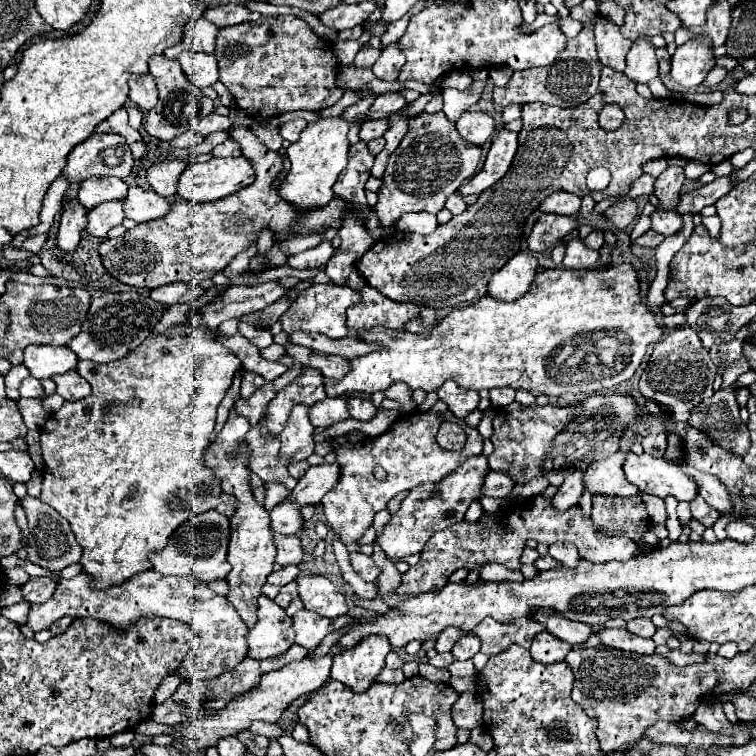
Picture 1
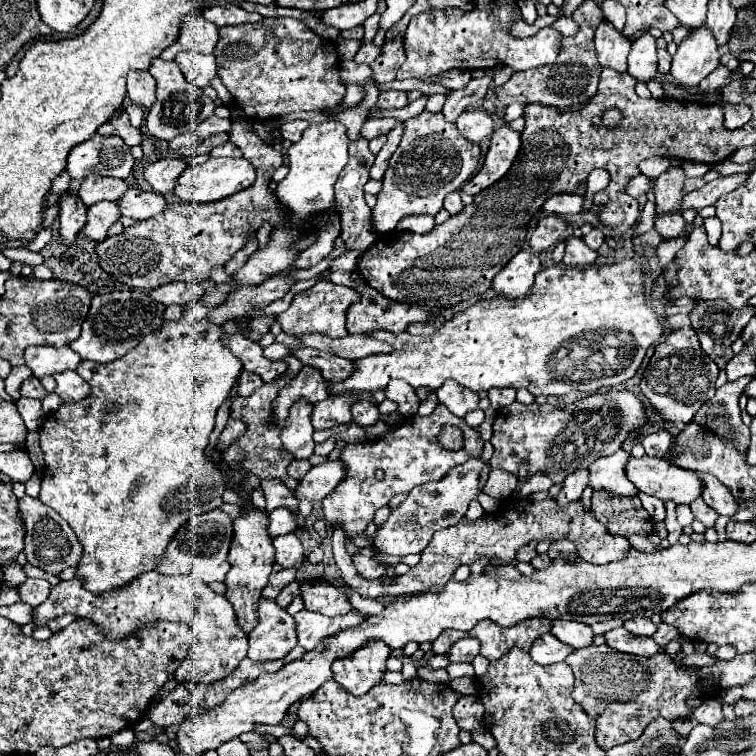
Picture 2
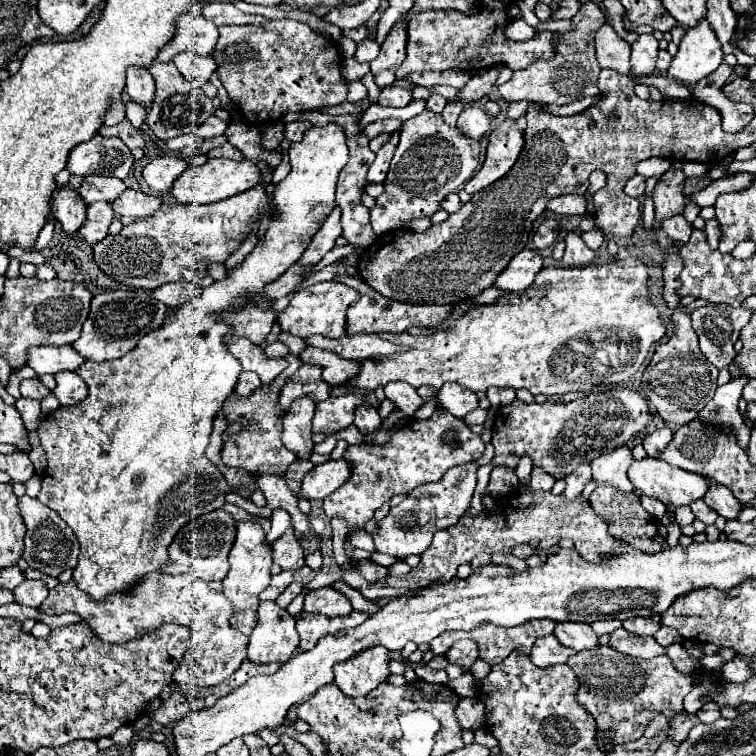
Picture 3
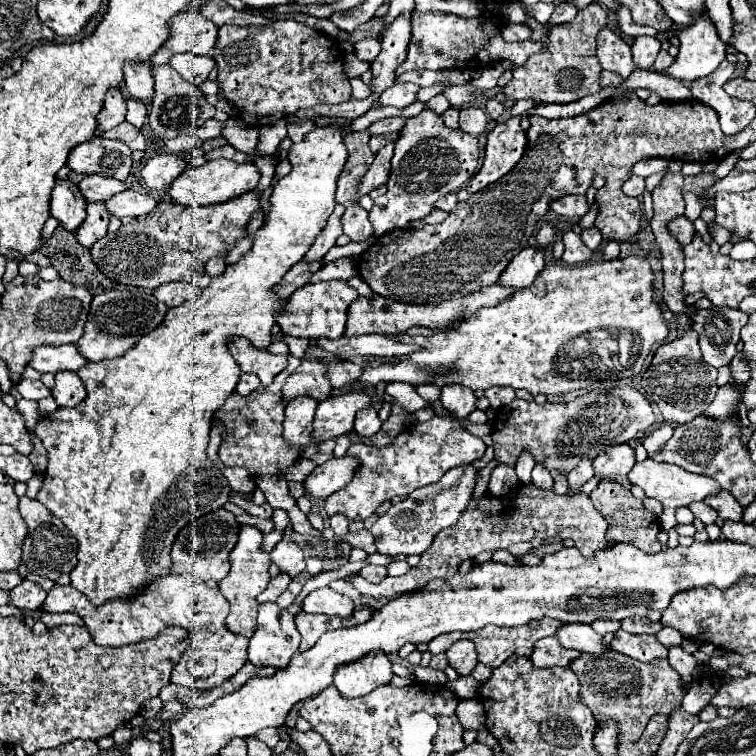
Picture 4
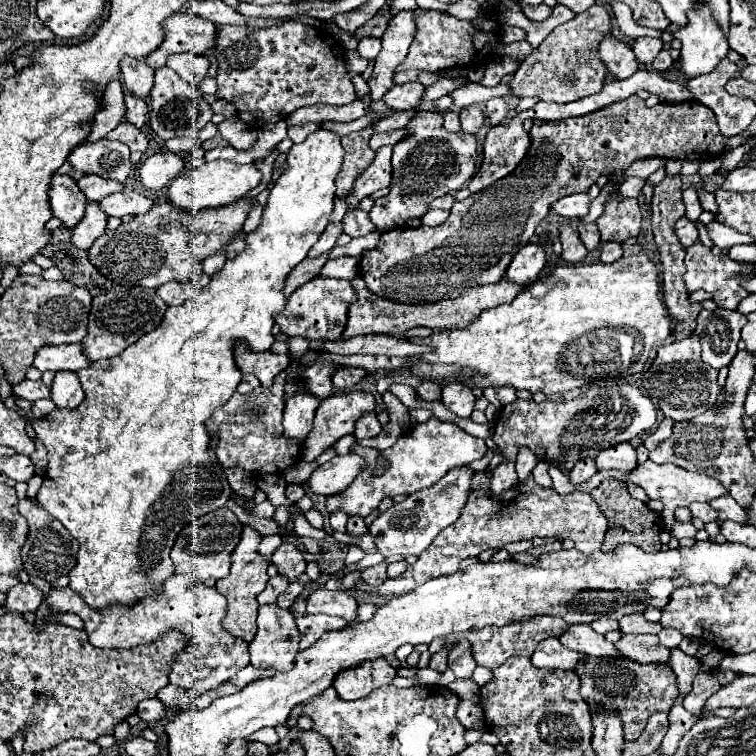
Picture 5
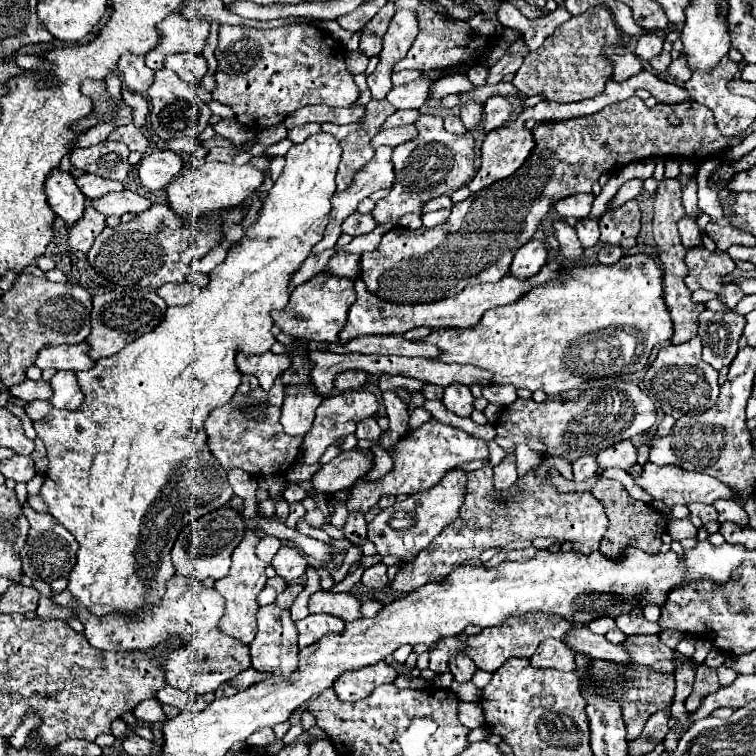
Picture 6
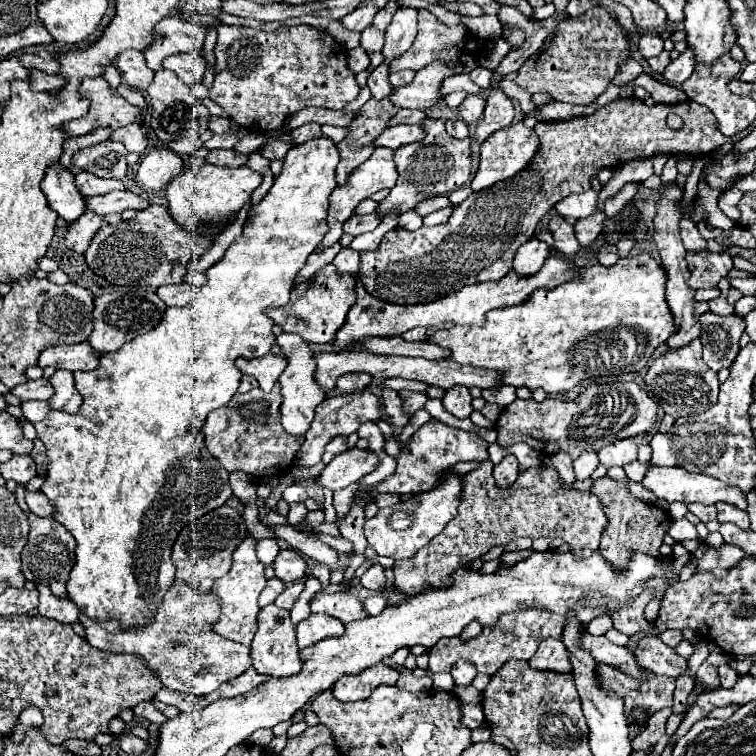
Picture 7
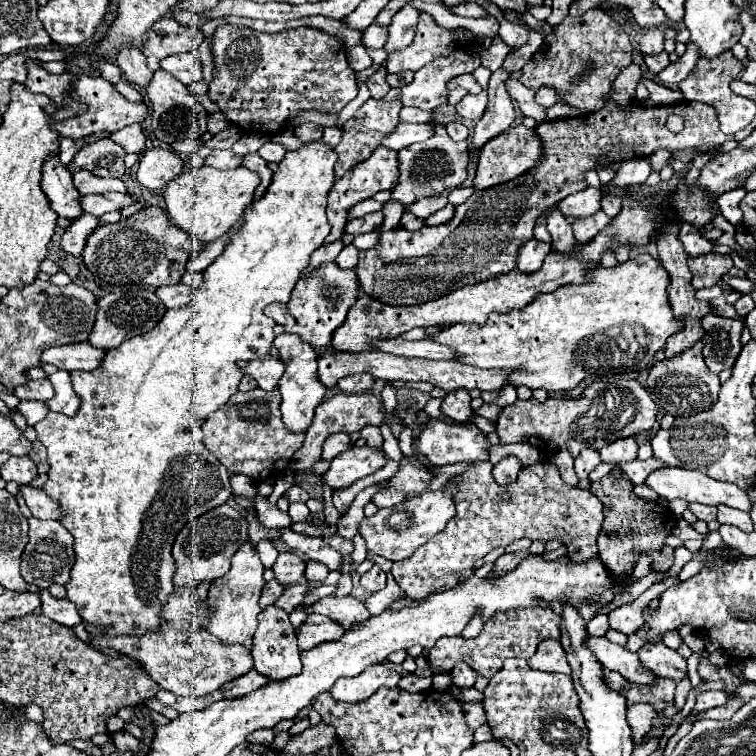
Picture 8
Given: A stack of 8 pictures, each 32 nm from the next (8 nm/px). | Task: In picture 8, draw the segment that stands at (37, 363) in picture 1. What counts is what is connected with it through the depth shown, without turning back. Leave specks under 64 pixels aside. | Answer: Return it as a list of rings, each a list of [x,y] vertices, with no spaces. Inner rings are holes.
[[[90,342],[70,344],[70,346],[54,346],[42,352],[42,364],[54,364],[62,370],[96,370],[104,358],[104,350],[92,348]]]

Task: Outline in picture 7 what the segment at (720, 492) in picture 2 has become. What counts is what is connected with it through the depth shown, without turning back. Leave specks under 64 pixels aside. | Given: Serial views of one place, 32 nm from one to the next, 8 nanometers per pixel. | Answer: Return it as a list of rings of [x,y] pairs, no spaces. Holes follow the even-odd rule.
[[[718,502],[716,504],[718,508],[718,522],[732,522],[740,528],[750,528],[750,520],[748,520],[748,514],[740,508],[736,508],[734,504],[728,504],[728,502]]]

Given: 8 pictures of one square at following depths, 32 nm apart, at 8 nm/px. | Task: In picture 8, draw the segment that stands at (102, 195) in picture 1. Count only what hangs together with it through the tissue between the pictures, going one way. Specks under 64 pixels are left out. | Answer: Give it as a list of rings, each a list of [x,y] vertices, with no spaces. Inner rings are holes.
[[[78,170],[74,174],[74,186],[80,194],[106,194],[106,192],[126,192],[126,186],[118,178],[98,178],[88,170]]]

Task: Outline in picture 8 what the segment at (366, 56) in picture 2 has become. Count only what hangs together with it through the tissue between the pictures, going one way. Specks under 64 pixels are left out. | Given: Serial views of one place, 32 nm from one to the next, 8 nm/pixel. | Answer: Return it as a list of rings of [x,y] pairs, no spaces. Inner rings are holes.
[[[370,24],[364,32],[362,32],[362,42],[366,48],[384,48],[388,38],[388,30],[378,26],[378,24]]]

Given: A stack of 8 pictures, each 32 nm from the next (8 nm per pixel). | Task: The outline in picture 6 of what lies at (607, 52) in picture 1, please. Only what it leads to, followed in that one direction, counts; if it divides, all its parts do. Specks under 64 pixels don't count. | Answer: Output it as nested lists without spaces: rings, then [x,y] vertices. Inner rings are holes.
[[[606,44],[602,48],[604,56],[612,62],[612,80],[616,82],[622,82],[622,80],[628,80],[630,76],[638,74],[642,70],[642,64],[640,60],[636,58],[636,54],[632,54],[626,46],[612,46],[612,44]]]

